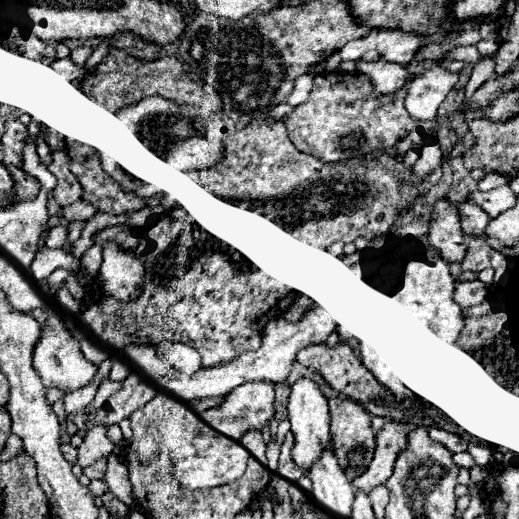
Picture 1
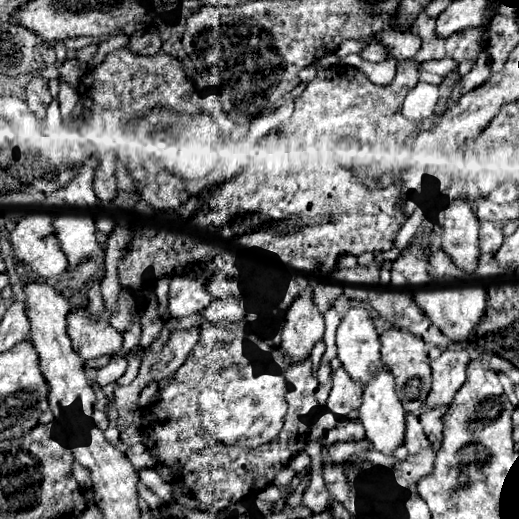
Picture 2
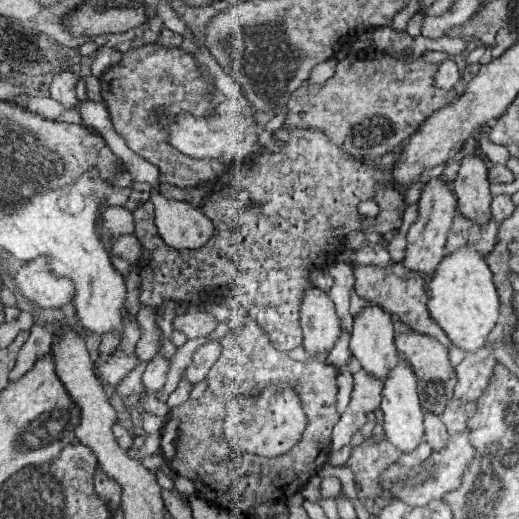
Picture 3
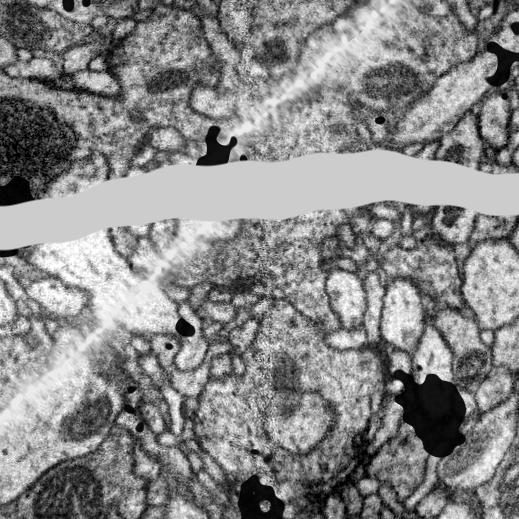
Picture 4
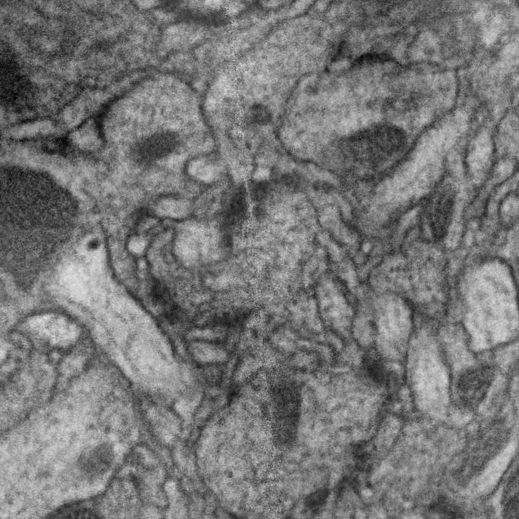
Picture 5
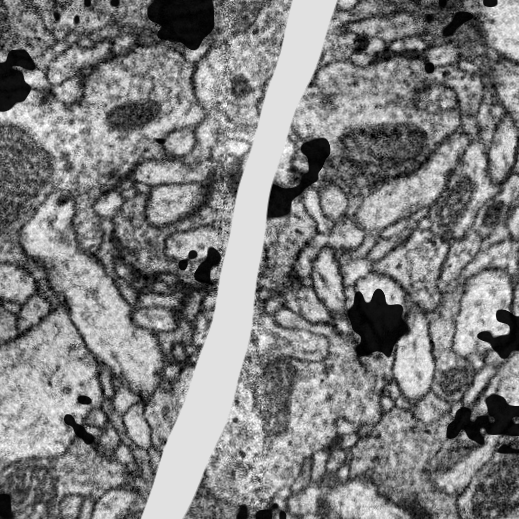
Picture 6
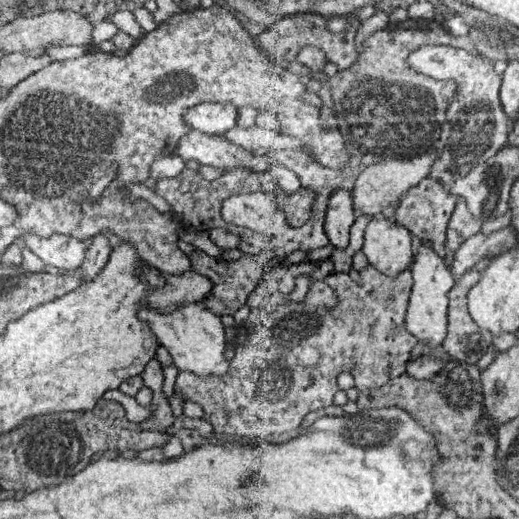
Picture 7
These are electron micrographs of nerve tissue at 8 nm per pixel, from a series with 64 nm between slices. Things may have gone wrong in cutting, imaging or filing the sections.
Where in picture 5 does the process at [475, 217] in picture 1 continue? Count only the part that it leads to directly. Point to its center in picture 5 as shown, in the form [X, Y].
[513, 207]

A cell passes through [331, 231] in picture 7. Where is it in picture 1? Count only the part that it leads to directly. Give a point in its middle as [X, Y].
[214, 451]

